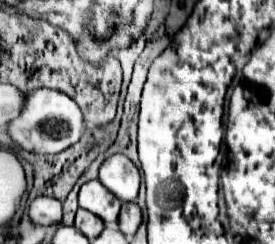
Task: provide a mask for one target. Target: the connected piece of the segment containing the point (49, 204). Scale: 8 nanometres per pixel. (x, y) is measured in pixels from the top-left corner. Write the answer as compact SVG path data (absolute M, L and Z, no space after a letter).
M35 197L29 205L29 219L37 225L53 225L57 221L61 221L61 201L53 199L53 197Z

